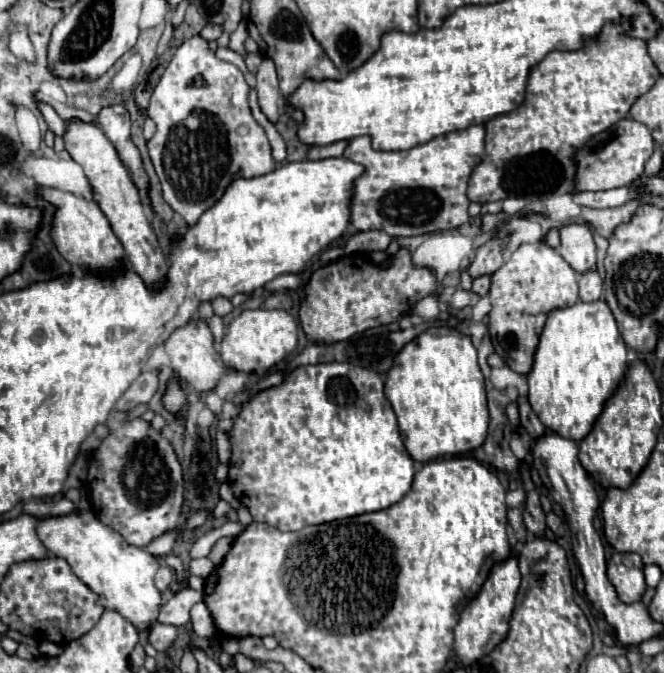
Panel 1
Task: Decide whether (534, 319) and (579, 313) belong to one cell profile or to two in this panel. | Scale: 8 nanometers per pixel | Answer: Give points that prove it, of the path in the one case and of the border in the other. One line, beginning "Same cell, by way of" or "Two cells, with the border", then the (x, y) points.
Two cells, with the border (526, 376), (532, 370), (534, 356), (546, 320), (548, 319), (548, 314), (558, 308), (573, 306), (579, 301)

